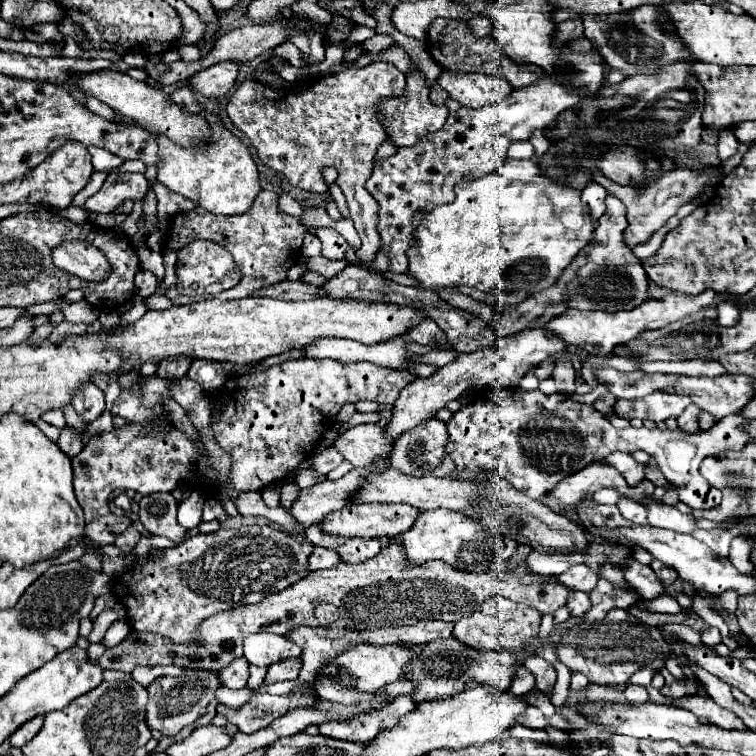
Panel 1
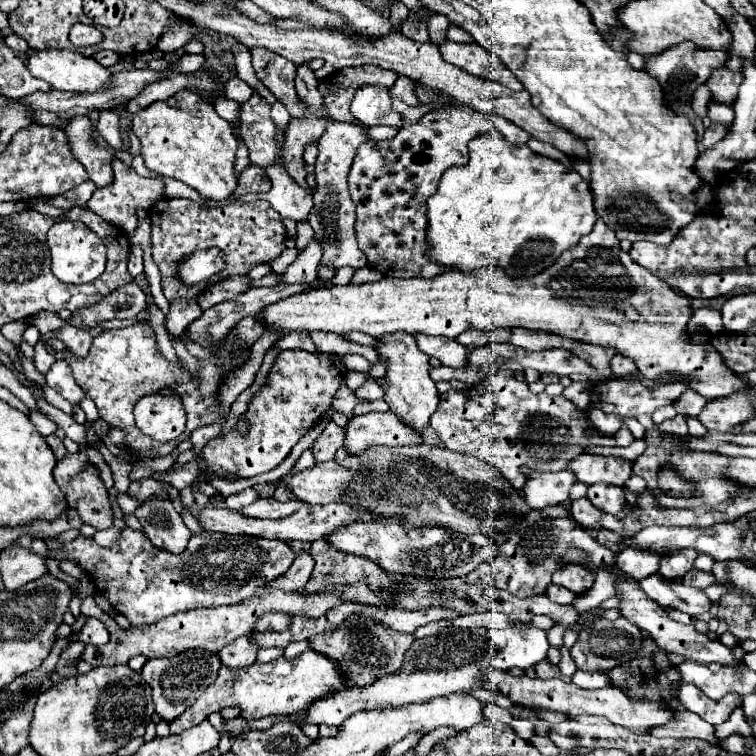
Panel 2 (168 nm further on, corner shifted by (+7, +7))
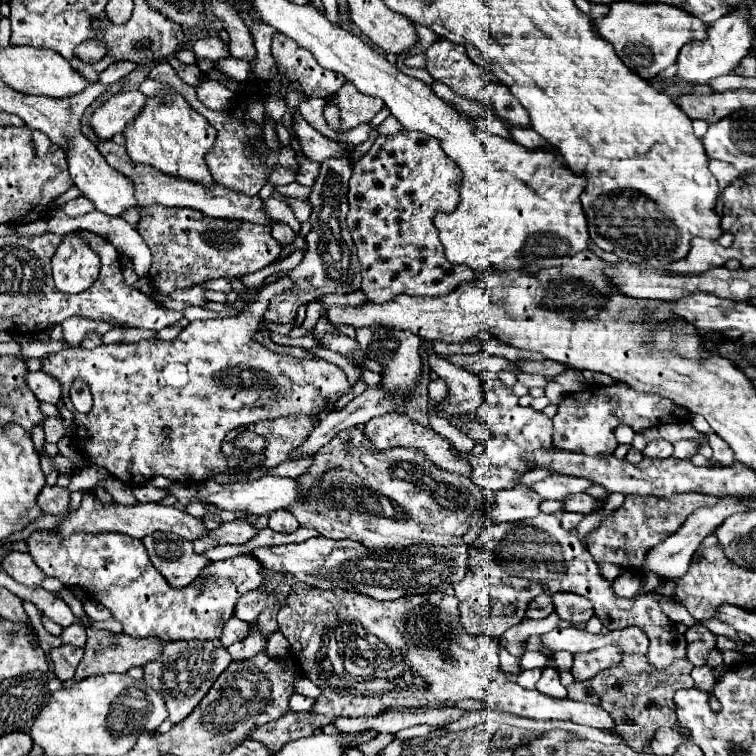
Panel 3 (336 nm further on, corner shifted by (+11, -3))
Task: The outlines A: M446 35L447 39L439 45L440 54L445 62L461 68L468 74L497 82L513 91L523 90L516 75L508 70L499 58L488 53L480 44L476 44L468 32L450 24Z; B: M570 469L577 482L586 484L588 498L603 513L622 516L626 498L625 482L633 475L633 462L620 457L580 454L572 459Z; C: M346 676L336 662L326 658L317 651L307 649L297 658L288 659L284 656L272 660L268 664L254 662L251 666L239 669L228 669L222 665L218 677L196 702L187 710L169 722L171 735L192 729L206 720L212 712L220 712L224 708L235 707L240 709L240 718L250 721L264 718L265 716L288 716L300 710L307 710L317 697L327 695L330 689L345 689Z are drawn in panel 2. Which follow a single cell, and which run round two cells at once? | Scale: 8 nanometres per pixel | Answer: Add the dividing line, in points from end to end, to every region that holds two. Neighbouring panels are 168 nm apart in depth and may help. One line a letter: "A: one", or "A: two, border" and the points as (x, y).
A: two, border (446, 39), (460, 41), (473, 42)
B: two, border (589, 487), (600, 481), (622, 487)
C: one

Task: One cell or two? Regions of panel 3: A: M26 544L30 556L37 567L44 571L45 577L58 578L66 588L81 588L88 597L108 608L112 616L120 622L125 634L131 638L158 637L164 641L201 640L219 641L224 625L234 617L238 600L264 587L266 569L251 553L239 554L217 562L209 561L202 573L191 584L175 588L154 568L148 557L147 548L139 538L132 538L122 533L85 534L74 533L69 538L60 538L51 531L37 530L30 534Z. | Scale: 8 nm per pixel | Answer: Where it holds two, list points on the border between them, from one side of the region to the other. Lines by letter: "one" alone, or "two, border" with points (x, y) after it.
A: one

